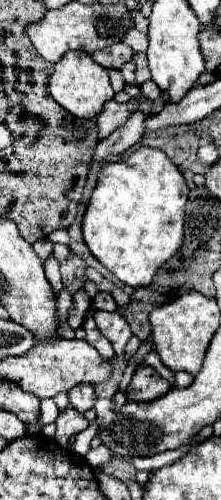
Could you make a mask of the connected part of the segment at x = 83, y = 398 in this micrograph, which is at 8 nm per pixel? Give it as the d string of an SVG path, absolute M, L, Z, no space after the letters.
M79 383L75 385L69 393L69 403L77 409L77 411L87 411L87 409L93 409L93 403L95 403L95 391L93 391L93 385L89 383Z

